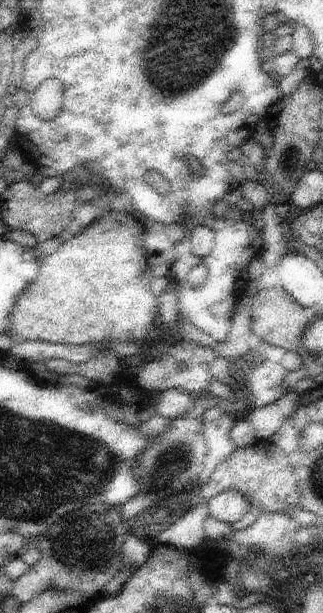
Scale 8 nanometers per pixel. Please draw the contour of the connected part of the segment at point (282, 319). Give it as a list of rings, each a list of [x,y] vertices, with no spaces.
[[[283,286],[261,289],[252,299],[252,333],[257,341],[301,352],[307,324],[304,307]]]

